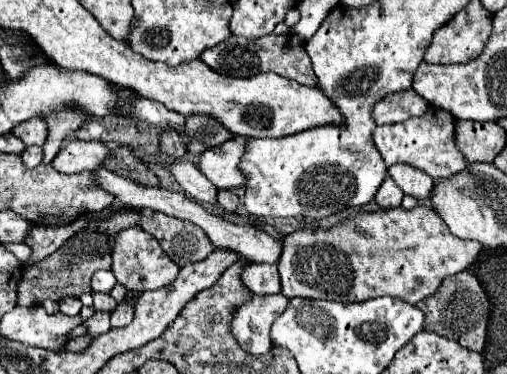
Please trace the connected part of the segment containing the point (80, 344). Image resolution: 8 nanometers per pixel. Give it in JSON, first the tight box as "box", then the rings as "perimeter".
{"box":[63,336,91,352],"perimeter":[[[77,336],[77,338],[73,338],[71,342],[67,342],[67,344],[63,346],[63,352],[79,352],[79,350],[85,350],[89,344],[91,344],[91,338],[87,338],[87,336]]]}

